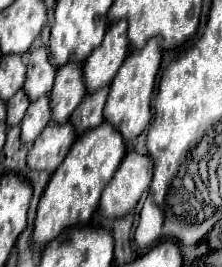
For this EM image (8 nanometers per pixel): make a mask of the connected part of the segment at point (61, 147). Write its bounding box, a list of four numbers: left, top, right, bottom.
[28,121,76,173]

